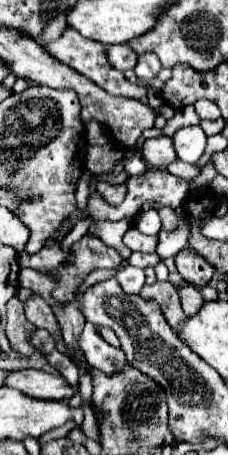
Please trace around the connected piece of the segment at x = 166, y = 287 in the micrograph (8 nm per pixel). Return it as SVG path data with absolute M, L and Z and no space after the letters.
M156 282L152 286L144 286L140 290L140 296L146 298L146 300L156 300L160 304L166 320L170 322L170 326L178 328L186 320L182 306L180 306L178 290L170 282Z

